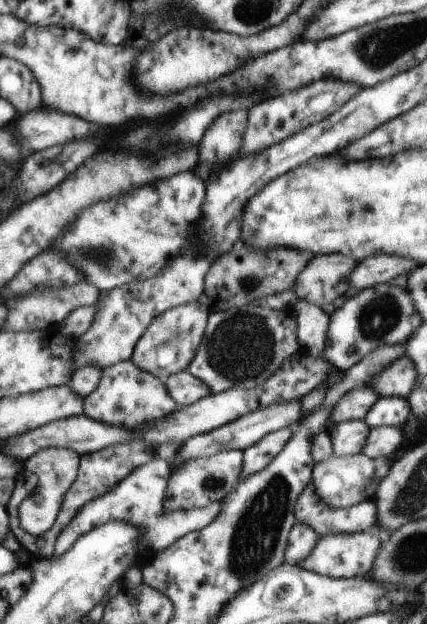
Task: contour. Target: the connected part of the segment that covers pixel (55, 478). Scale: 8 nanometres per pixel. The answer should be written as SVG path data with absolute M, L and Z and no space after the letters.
M47 447L34 454L26 462L24 469L38 474L39 486L35 494L21 506L21 522L24 529L34 535L42 535L49 530L54 530L54 524L58 520L58 514L62 507L62 500L77 478L81 457L82 455L71 449Z

